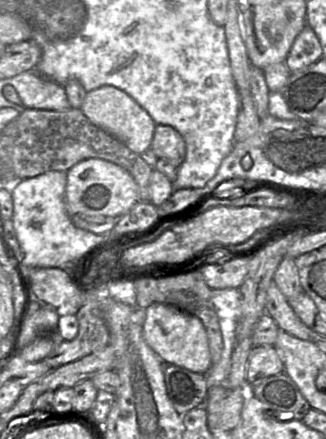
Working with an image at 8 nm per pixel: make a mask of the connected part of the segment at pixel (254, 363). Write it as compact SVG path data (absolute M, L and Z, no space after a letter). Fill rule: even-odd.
M254 345L250 351L246 382L248 386L259 380L284 372L283 362L274 348L270 345Z

